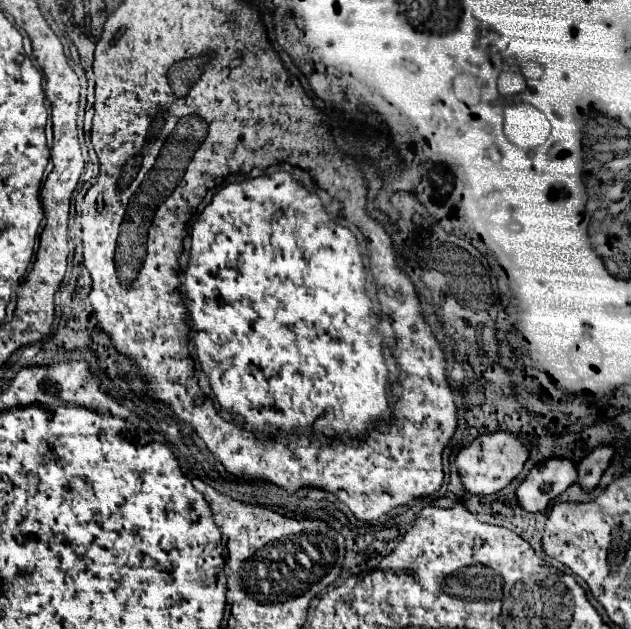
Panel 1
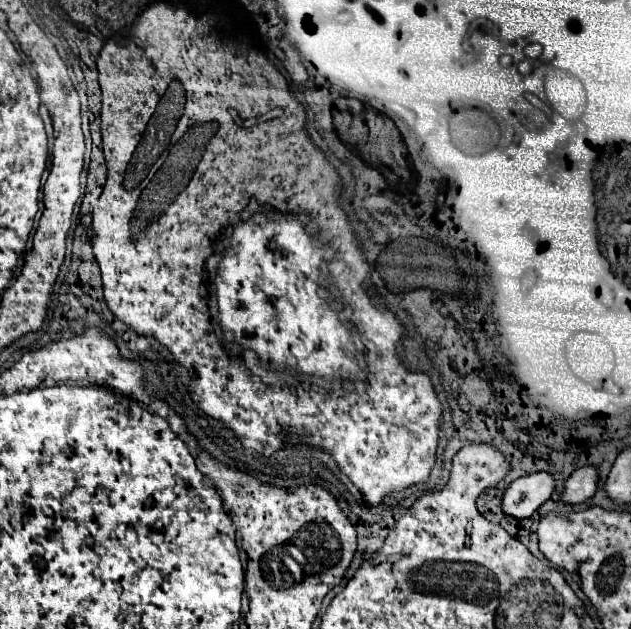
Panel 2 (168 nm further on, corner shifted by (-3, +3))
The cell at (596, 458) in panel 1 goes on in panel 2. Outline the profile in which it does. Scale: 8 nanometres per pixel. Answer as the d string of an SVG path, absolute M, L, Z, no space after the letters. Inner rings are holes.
M595 466L577 468L565 484L563 500L571 502L571 504L579 504L579 502L593 498L595 490L597 490L597 482L599 482L599 472Z

